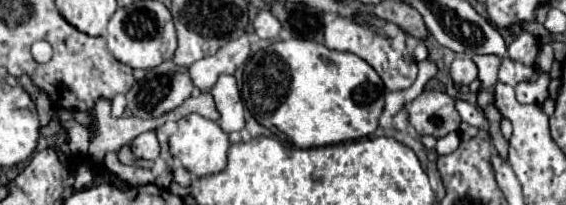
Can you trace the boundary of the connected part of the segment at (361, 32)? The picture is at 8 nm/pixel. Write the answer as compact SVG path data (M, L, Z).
M336 17L332 23L326 25L324 37L326 37L324 45L328 49L354 53L360 59L364 59L368 65L372 65L372 69L376 69L376 73L380 75L380 79L384 81L384 87L388 91L408 89L416 81L418 69L416 69L416 61L412 59L412 55L406 49L406 35L404 33L398 33L394 37L382 37L366 25L358 25L352 19L346 19L346 17Z

